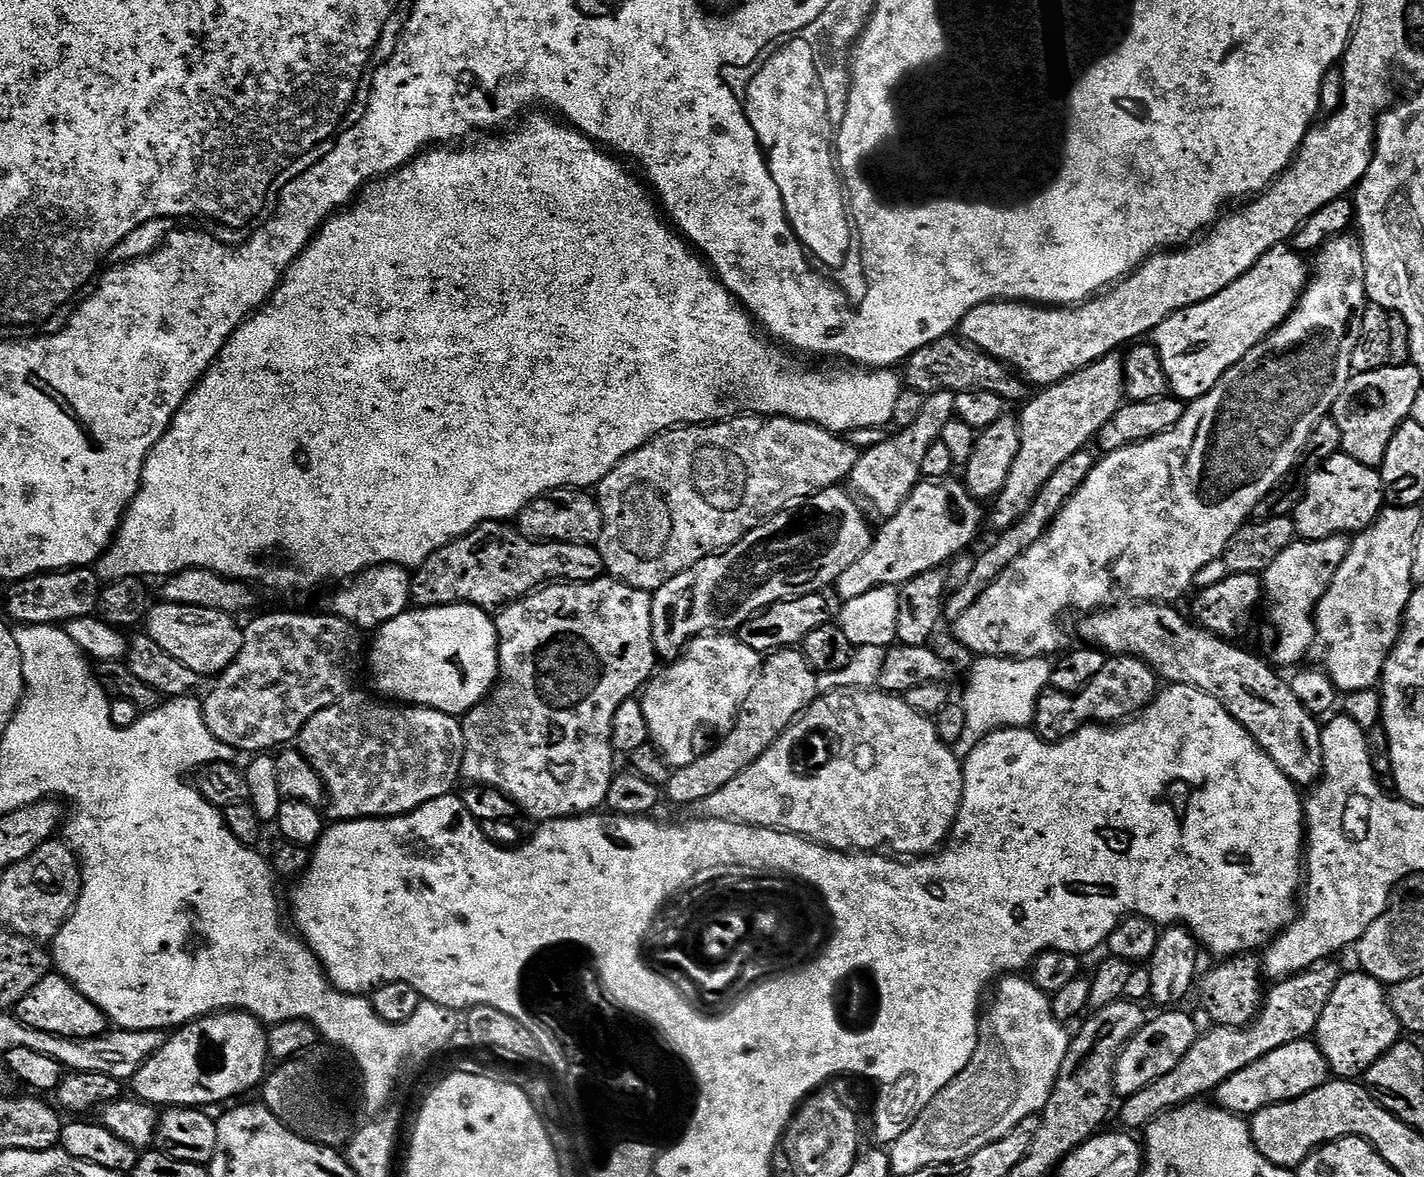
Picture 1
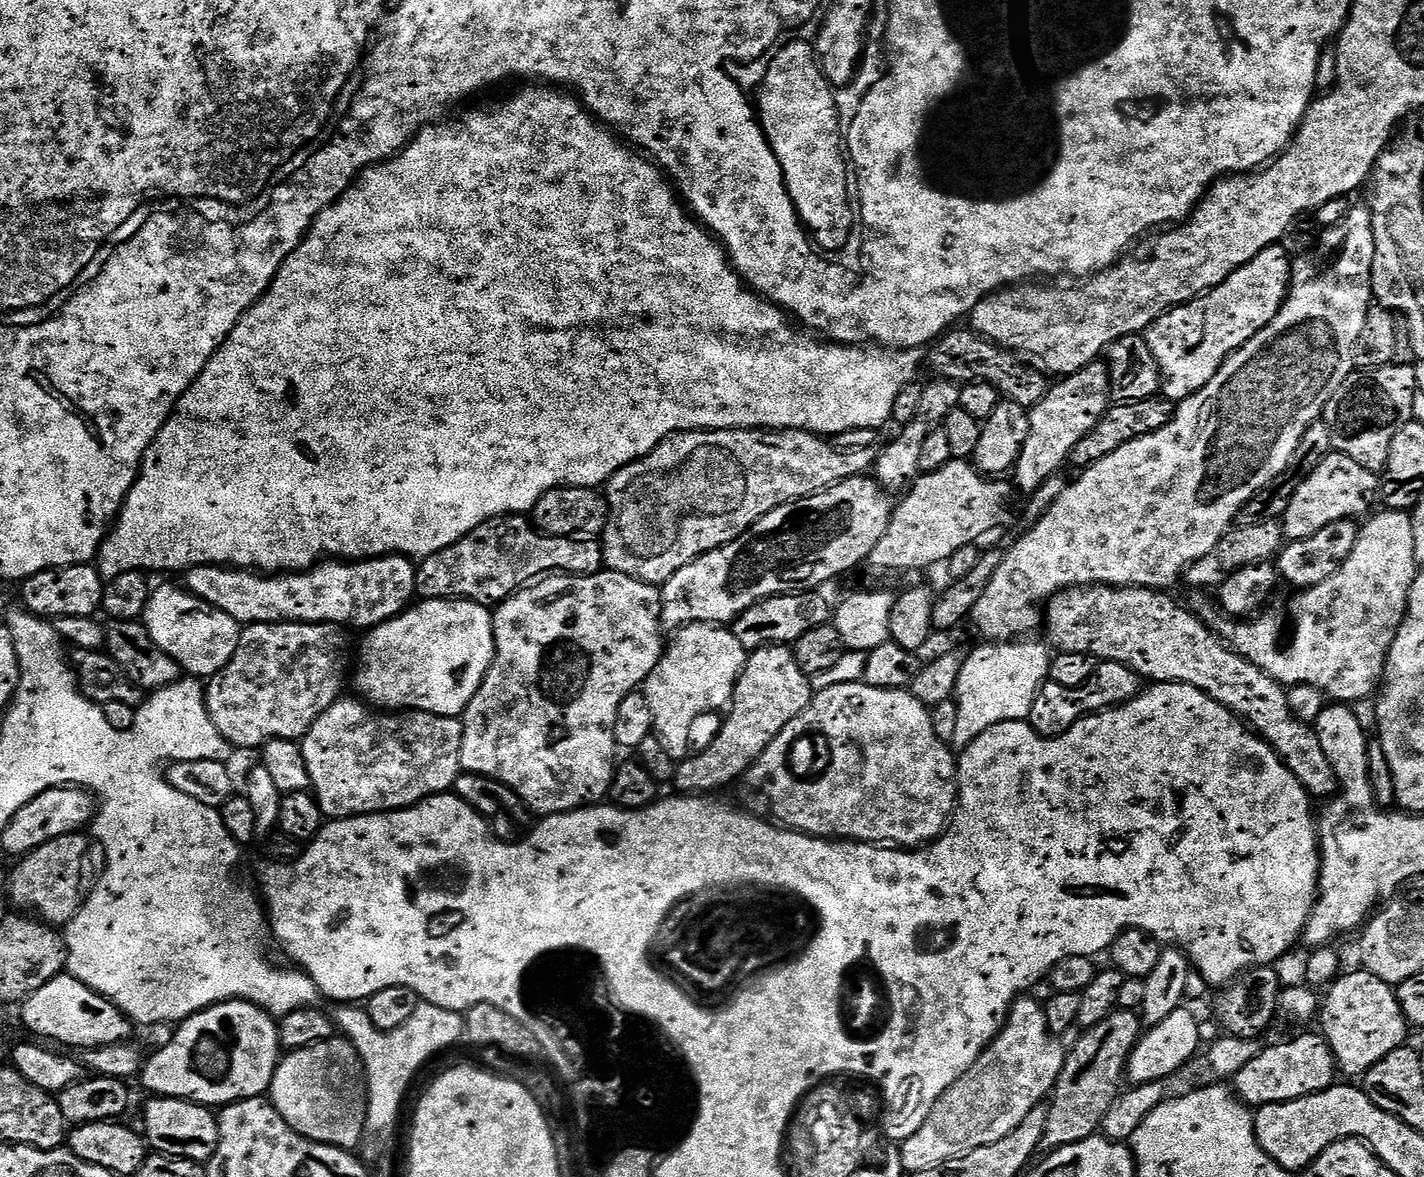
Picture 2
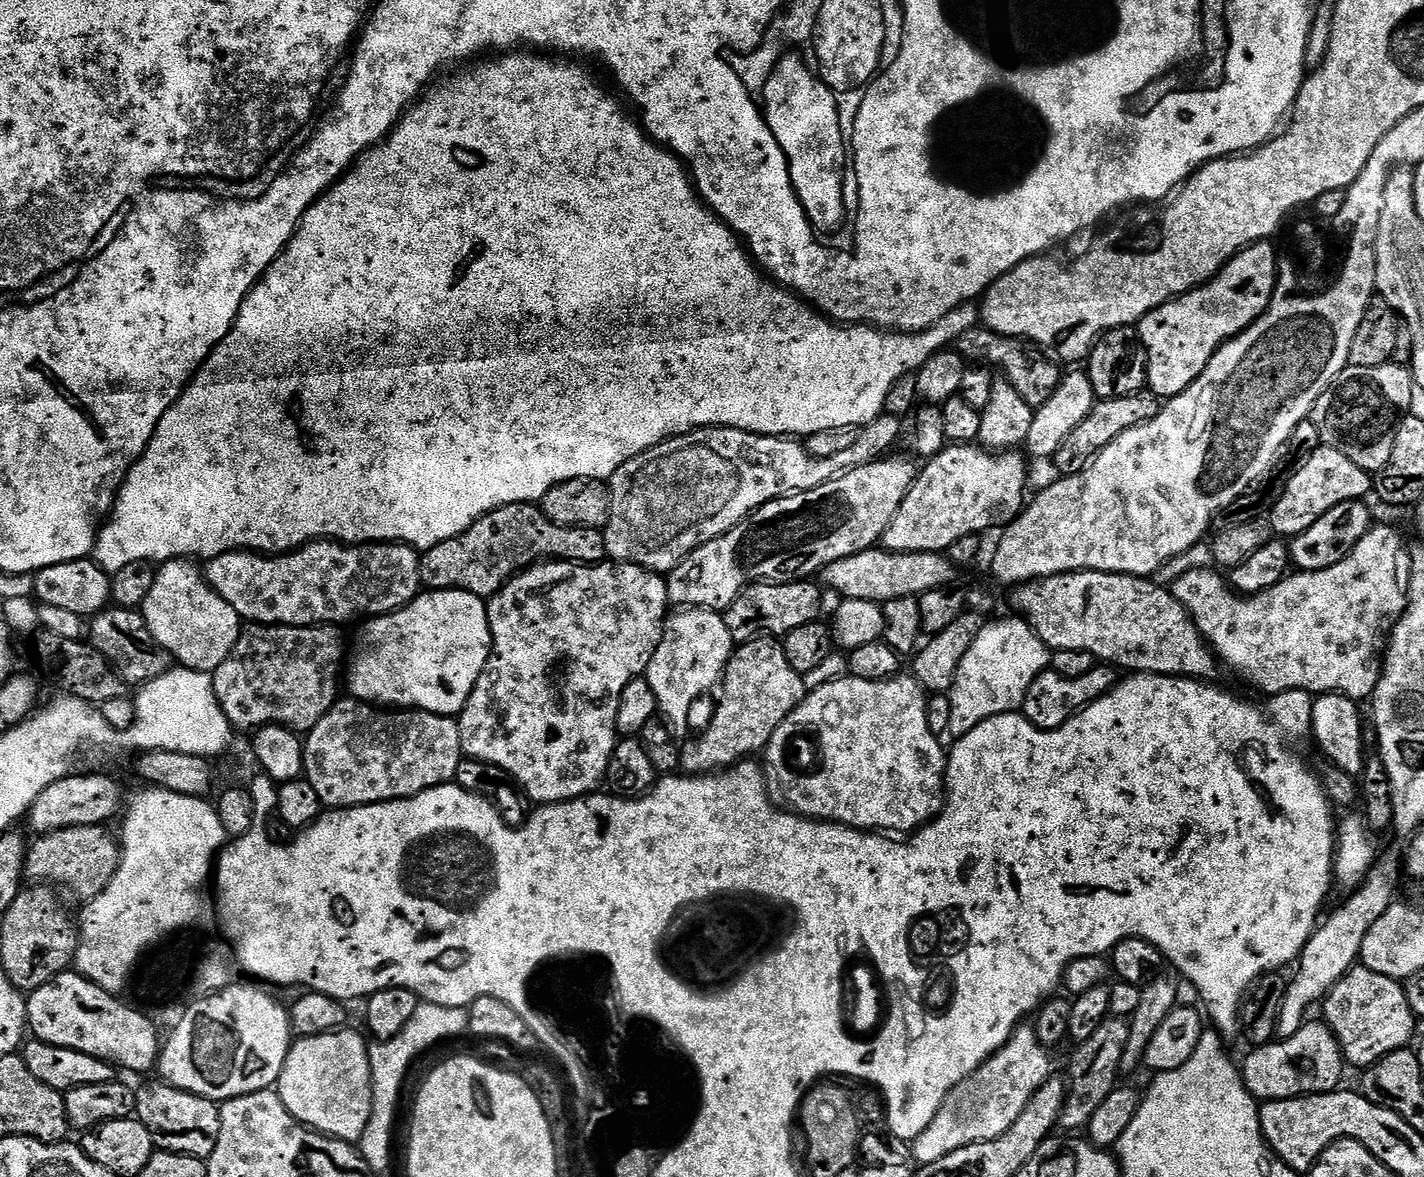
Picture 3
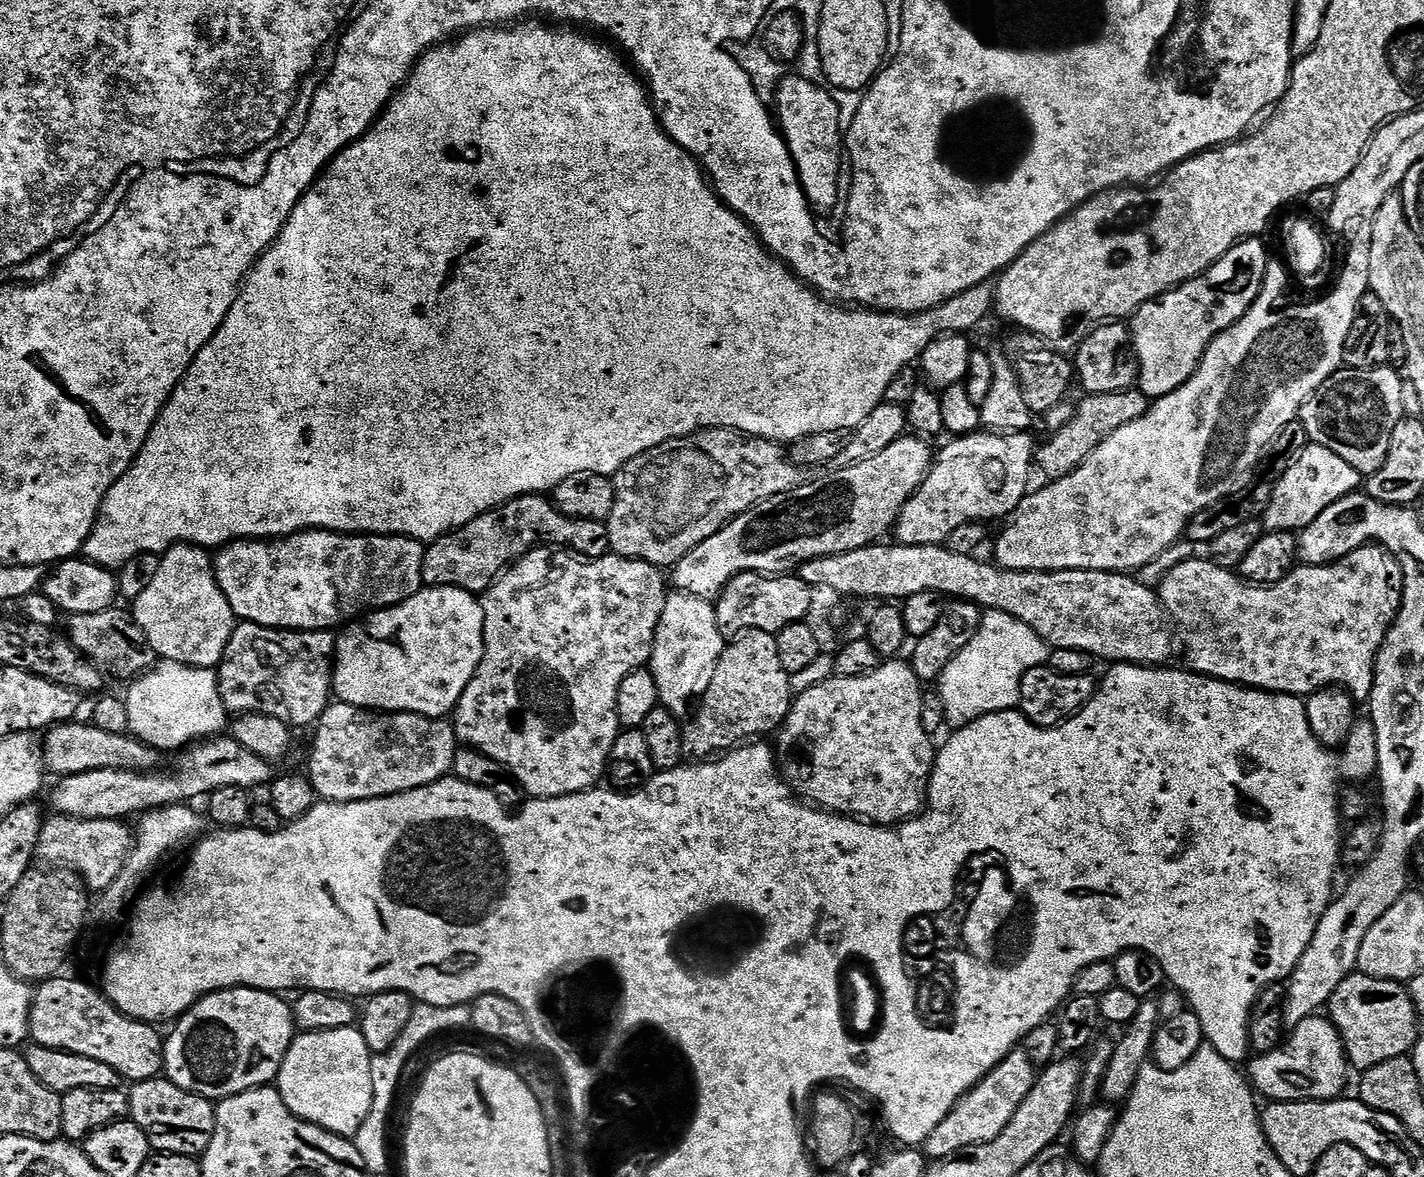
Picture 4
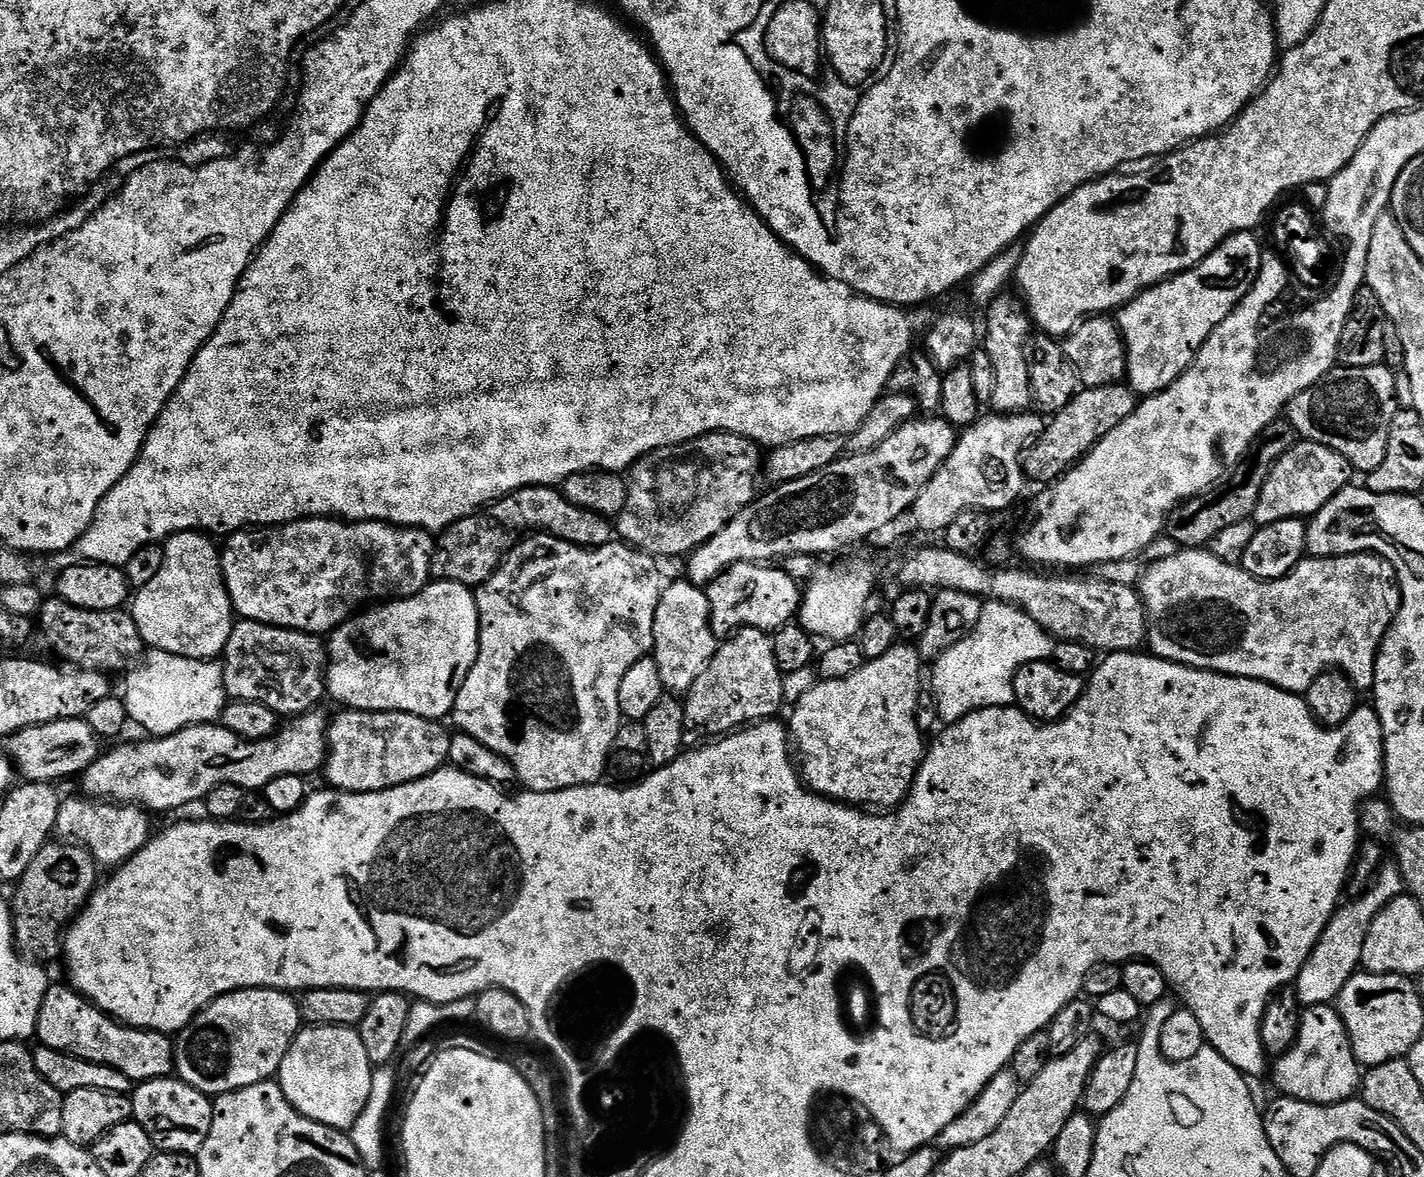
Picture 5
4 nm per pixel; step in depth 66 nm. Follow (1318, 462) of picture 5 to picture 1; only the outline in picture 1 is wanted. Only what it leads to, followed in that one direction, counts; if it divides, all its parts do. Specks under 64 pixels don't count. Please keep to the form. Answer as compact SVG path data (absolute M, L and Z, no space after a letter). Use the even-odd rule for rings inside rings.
M1343 450L1331 456L1326 463L1316 471L1307 484L1303 485L1304 497L1296 504L1294 523L1296 535L1300 540L1325 540L1331 536L1343 536L1363 532L1379 518L1386 504L1384 483L1377 469L1366 466L1354 458L1350 458Z

